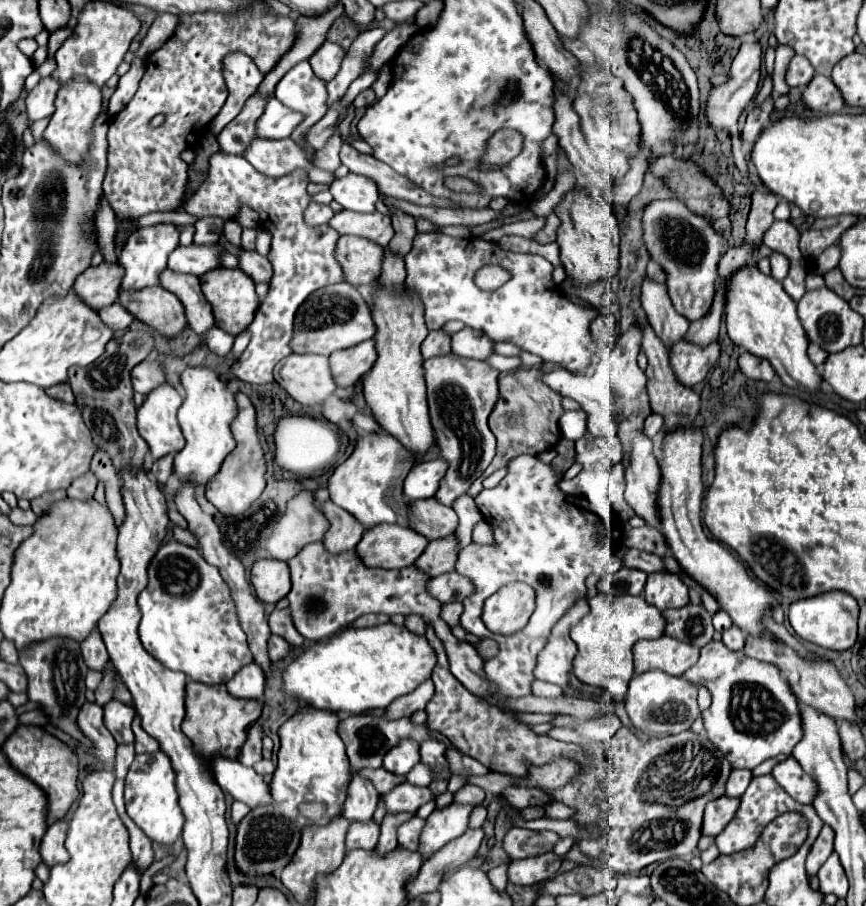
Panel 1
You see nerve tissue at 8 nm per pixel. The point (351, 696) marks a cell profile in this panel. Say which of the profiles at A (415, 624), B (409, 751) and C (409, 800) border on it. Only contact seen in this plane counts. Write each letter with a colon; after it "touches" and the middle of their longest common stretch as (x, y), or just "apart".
A: touches (411, 631)
B: apart
C: apart

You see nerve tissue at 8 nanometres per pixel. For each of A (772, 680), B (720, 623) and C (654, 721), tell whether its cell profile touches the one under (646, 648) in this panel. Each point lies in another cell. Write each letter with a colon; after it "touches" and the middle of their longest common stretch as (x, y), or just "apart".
A: touches (693, 664)
B: apart
C: touches (660, 670)

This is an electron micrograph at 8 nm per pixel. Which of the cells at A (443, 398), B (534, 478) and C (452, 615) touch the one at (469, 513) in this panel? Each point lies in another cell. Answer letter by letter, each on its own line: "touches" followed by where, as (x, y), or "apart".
A: touches (458, 496)
B: touches (478, 508)
C: apart

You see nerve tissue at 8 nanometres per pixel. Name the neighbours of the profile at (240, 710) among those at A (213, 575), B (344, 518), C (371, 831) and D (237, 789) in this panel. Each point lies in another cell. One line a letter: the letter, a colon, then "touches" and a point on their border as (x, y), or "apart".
A: touches (204, 683)
B: apart
C: apart
D: touches (222, 755)

